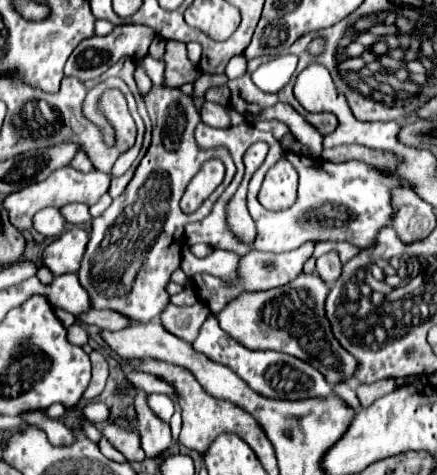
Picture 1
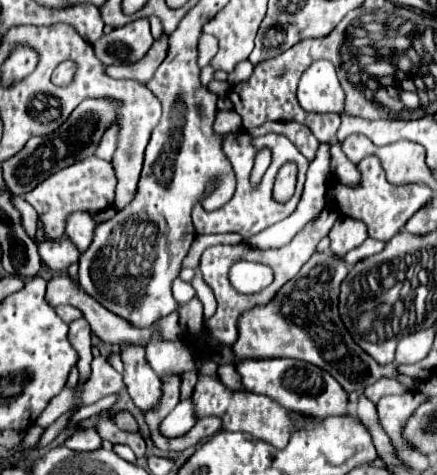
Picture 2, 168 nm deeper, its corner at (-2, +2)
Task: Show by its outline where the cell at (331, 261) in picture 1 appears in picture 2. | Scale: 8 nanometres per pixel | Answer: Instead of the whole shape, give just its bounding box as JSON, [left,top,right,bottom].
[330,216,368,258]

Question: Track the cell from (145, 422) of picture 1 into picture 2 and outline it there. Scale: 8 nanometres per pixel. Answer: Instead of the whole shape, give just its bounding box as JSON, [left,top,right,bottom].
[122,344,160,412]

